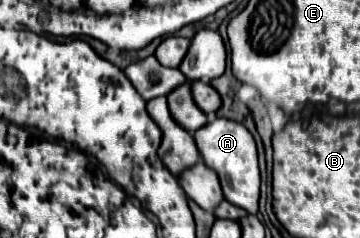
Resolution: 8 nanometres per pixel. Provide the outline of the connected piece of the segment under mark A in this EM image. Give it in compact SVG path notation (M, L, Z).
M216 118L214 122L208 122L194 134L196 146L206 162L206 166L214 168L220 176L224 198L240 208L244 208L248 214L258 212L258 198L260 198L260 170L258 170L258 154L256 154L256 142L252 134L234 120L228 118Z

